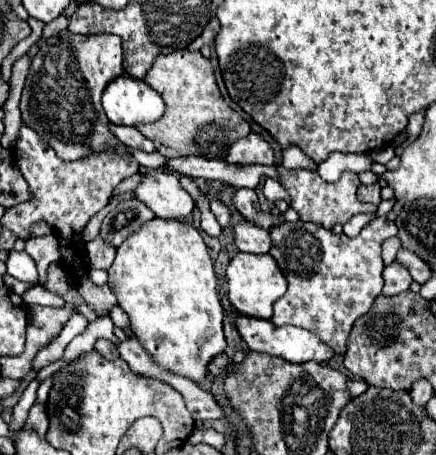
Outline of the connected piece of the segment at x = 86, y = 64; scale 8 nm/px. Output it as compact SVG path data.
M62 31L50 37L38 57L32 59L20 99L22 123L32 127L62 161L78 161L94 151L132 157L130 149L110 131L110 121L100 103L106 85L124 73L120 43L116 35L82 37Z

